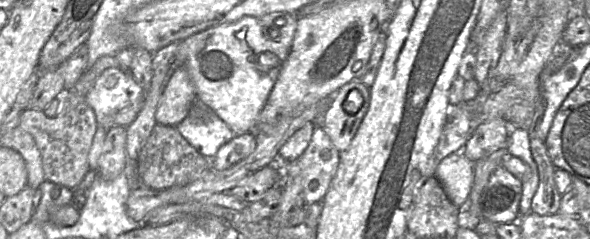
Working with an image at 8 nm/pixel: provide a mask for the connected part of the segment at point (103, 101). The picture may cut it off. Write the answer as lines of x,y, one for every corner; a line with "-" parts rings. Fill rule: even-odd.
120,67
108,68
101,75
94,73
94,71
92,71
91,69
88,69
76,83
74,88
72,90
66,90
65,92
68,91
75,91
79,95
86,97
88,104
93,108
93,110
96,110
98,125
103,126
106,129
110,129
114,125
114,120
111,118
110,115
116,110
121,109
122,107
127,108
135,105
143,105
145,100
145,90
142,88
139,82
137,80
134,80
130,76
130,74
122,71
-
112,75
116,76
119,80
113,88
109,88
107,87
107,80

